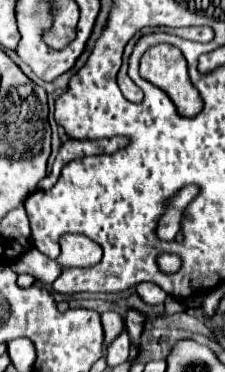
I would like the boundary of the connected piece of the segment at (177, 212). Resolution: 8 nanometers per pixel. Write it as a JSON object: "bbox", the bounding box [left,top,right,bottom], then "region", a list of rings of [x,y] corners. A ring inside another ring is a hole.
{"bbox":[157,186,199,242],"region":[[[185,186],[181,188],[167,204],[165,214],[159,218],[157,222],[157,238],[171,242],[175,240],[177,232],[179,232],[179,222],[181,222],[181,214],[185,210],[185,206],[199,194],[197,186]]]}

